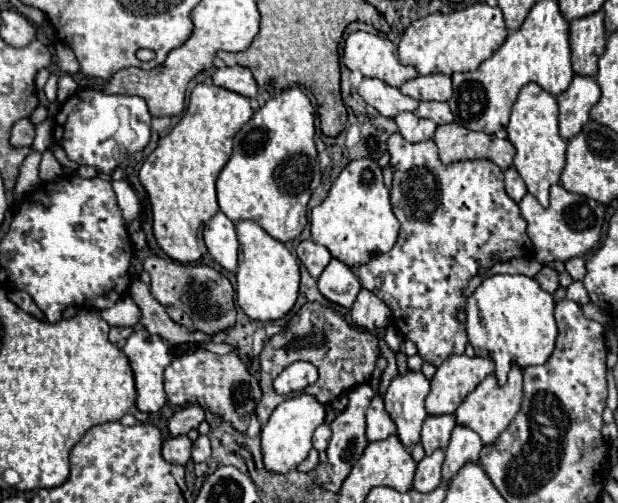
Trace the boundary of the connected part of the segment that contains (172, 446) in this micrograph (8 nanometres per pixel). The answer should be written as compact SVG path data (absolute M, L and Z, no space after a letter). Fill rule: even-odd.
M186 434L184 436L174 436L174 438L168 438L164 442L162 456L170 464L184 466L190 460L190 450L192 450L192 442L190 442L190 438Z

